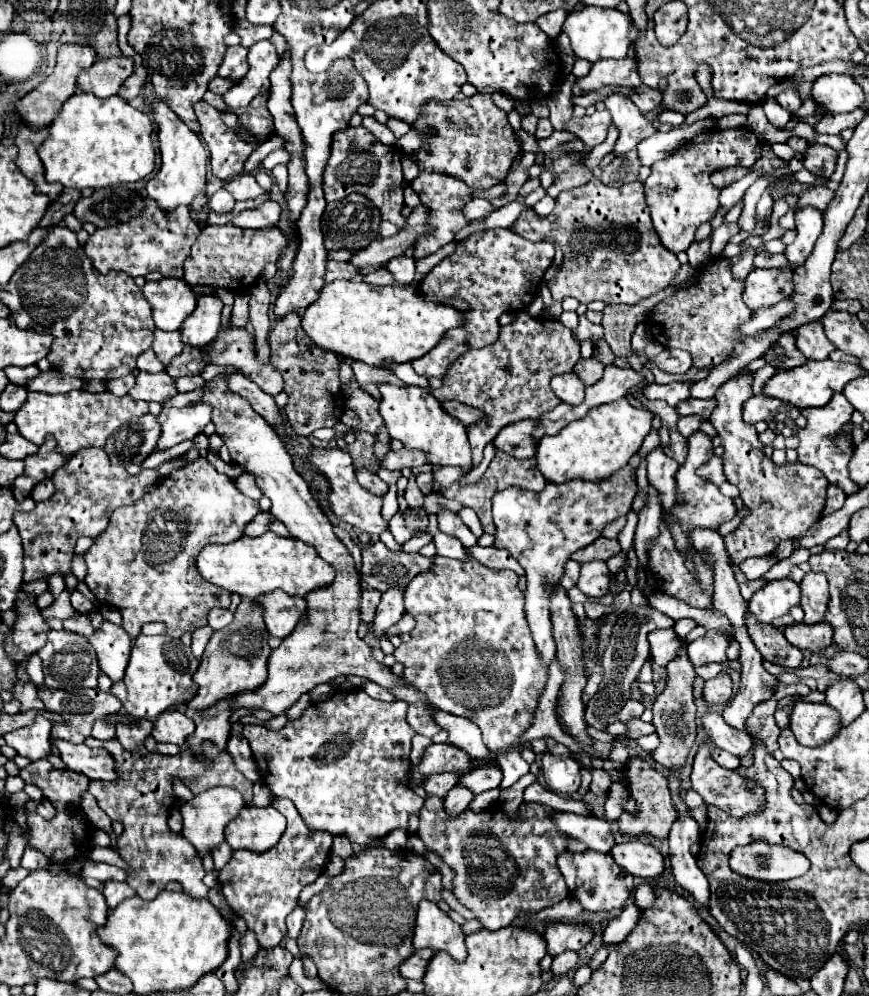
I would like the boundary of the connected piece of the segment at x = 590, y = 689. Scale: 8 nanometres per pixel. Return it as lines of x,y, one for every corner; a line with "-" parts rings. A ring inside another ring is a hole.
594,673
594,675
588,677
588,683
586,683
586,687
584,687
584,695
582,695
582,701
584,701
584,703
588,703
590,697
598,691
600,681
602,681
602,675
596,675
596,673

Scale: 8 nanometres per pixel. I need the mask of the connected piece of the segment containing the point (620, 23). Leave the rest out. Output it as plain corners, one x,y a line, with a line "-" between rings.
584,7
580,11
572,11
562,27
562,31
570,37
570,45
576,57
586,61
624,59
628,51
628,29
630,29
628,15
620,13
618,9
600,9
600,7

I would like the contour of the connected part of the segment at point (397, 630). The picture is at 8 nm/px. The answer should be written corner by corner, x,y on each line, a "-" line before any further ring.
404,615
402,619
400,619
400,623
396,623
396,625
392,625
390,629
388,629
388,635
402,635
402,633
410,633
414,629
414,619
412,619
412,615

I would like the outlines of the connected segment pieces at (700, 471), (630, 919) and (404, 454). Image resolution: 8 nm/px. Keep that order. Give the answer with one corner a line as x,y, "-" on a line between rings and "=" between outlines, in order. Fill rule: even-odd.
716,455
710,457
708,463
704,463
702,467
696,469
696,475
706,479
706,481
712,481
712,483
716,479
716,485
722,485
726,481
726,477
722,473
722,457
716,457
=
630,903
618,917
614,917
604,929
604,943
622,943
640,917
640,909
=
400,449
400,451
388,451
388,455
380,461
380,465
388,471
402,471
402,469
412,469
412,467
420,467
426,463
426,455
420,451
412,451
412,449

